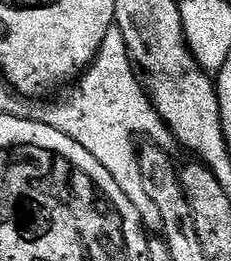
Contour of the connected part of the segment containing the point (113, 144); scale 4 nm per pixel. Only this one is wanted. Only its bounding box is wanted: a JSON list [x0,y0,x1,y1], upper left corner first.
[33,26,173,229]

